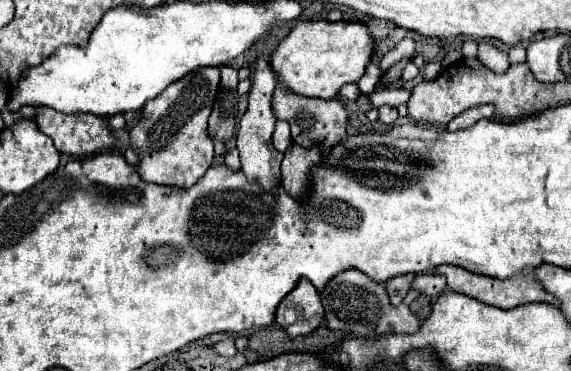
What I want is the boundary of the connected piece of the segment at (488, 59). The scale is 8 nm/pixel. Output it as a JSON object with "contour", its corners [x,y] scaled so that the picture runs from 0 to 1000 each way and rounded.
{"contour":[[[839,116],[839,148],[835,148],[835,159],[849,181],[856,181],[860,191],[867,191],[867,197],[874,197],[874,191],[881,197],[891,181],[888,148],[877,132],[870,132],[867,121],[860,121],[860,116]]]}

